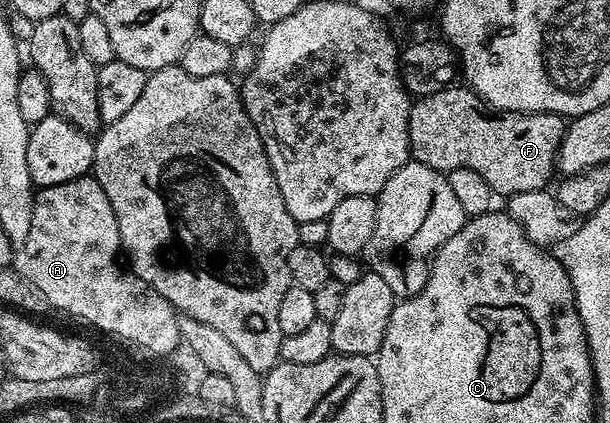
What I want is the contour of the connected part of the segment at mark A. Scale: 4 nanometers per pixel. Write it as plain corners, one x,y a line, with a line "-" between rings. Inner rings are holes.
88,176
69,180
65,184
45,186
34,195
29,236
17,259
19,273
47,293
51,308
64,310
65,313
72,314
107,334
116,334
151,354
170,356
181,341
175,307
151,286
146,286
130,269
123,267
122,270
119,258
121,262
117,216
113,212
113,204
109,204
109,196
105,196
95,177

